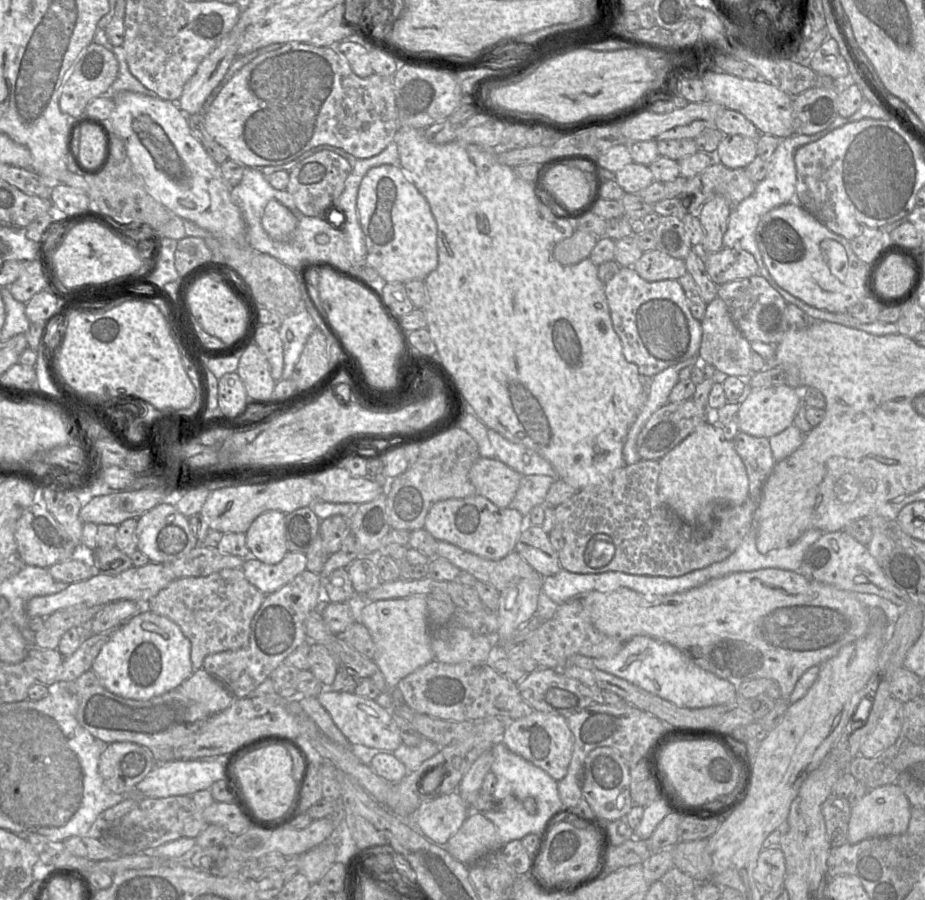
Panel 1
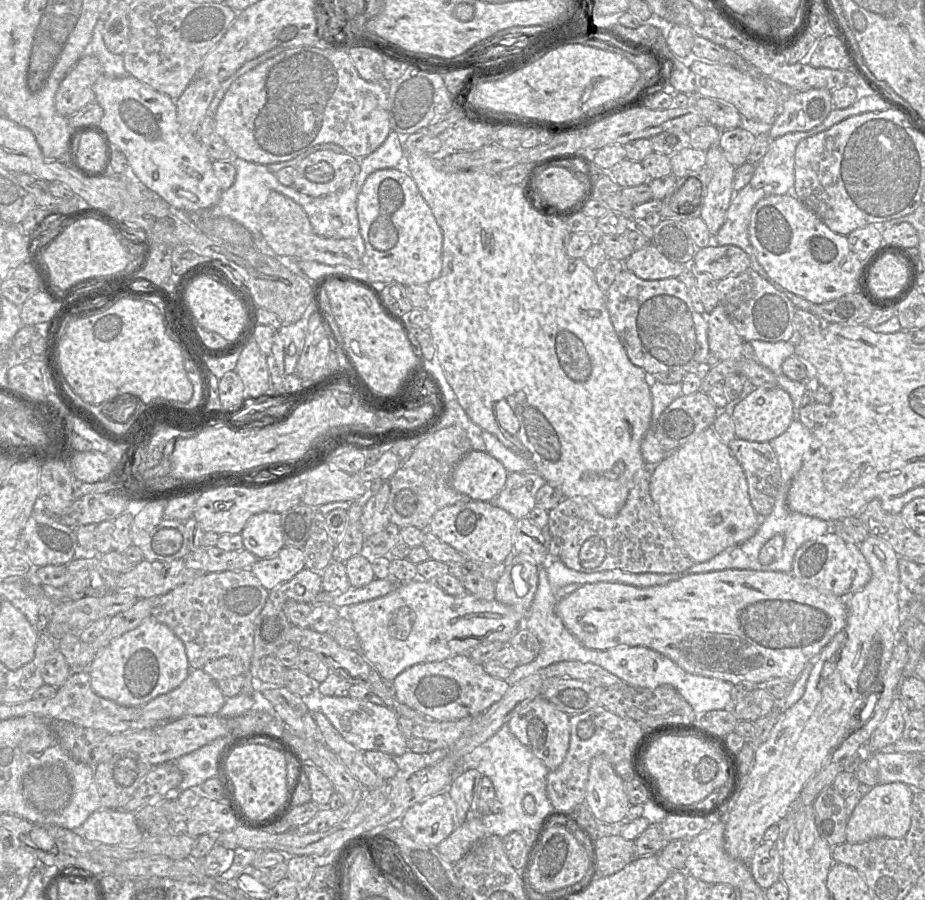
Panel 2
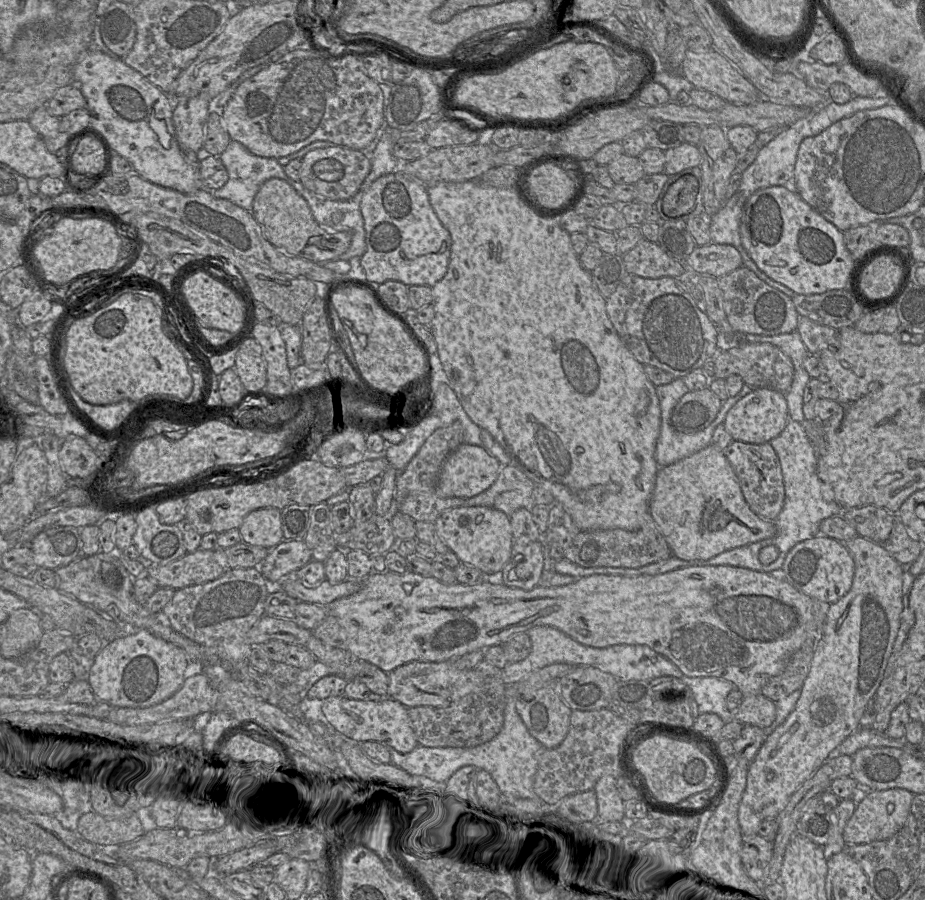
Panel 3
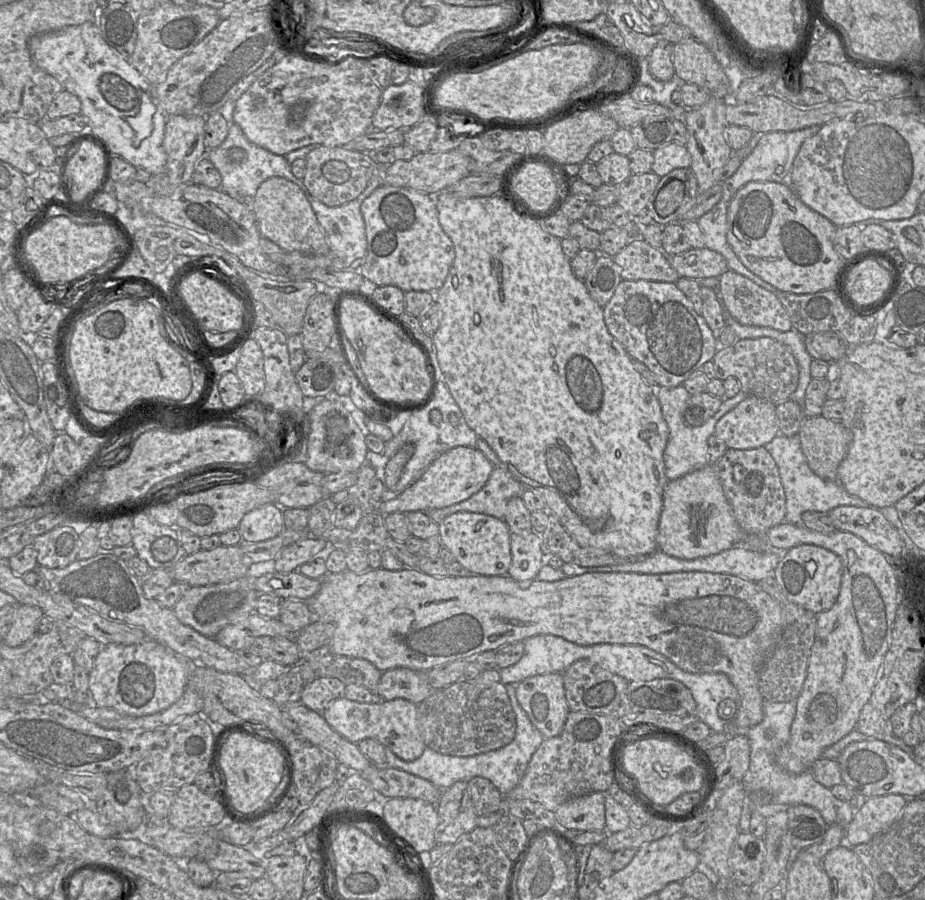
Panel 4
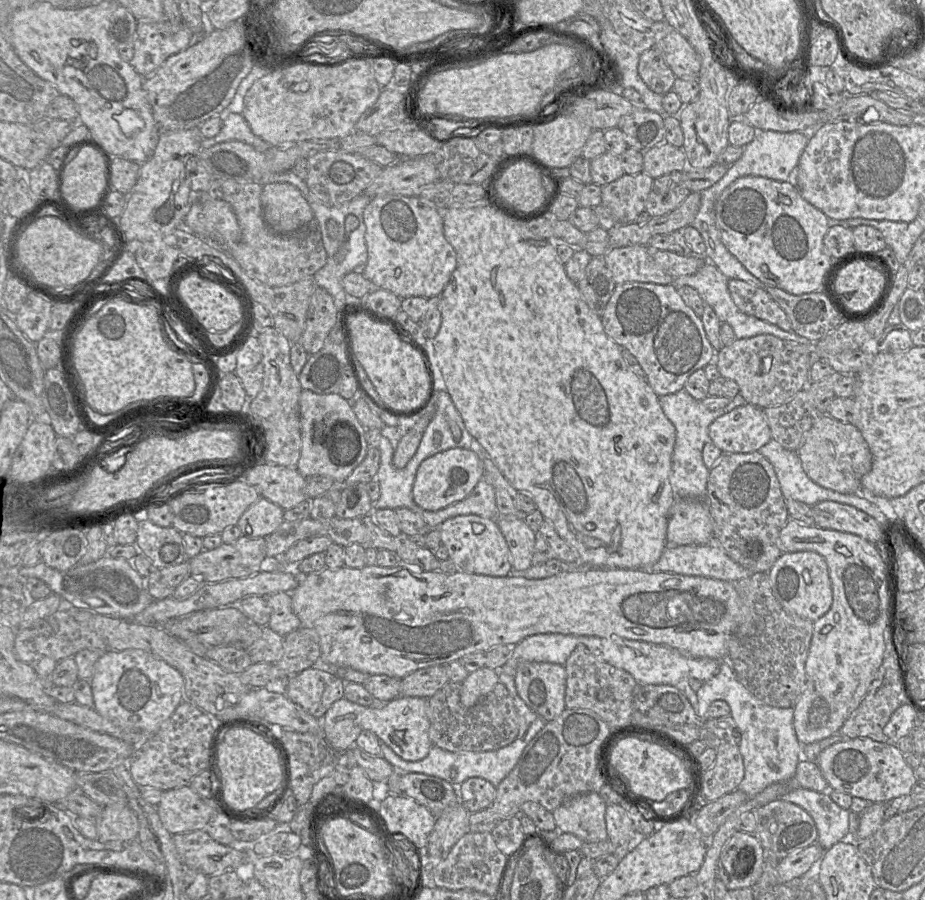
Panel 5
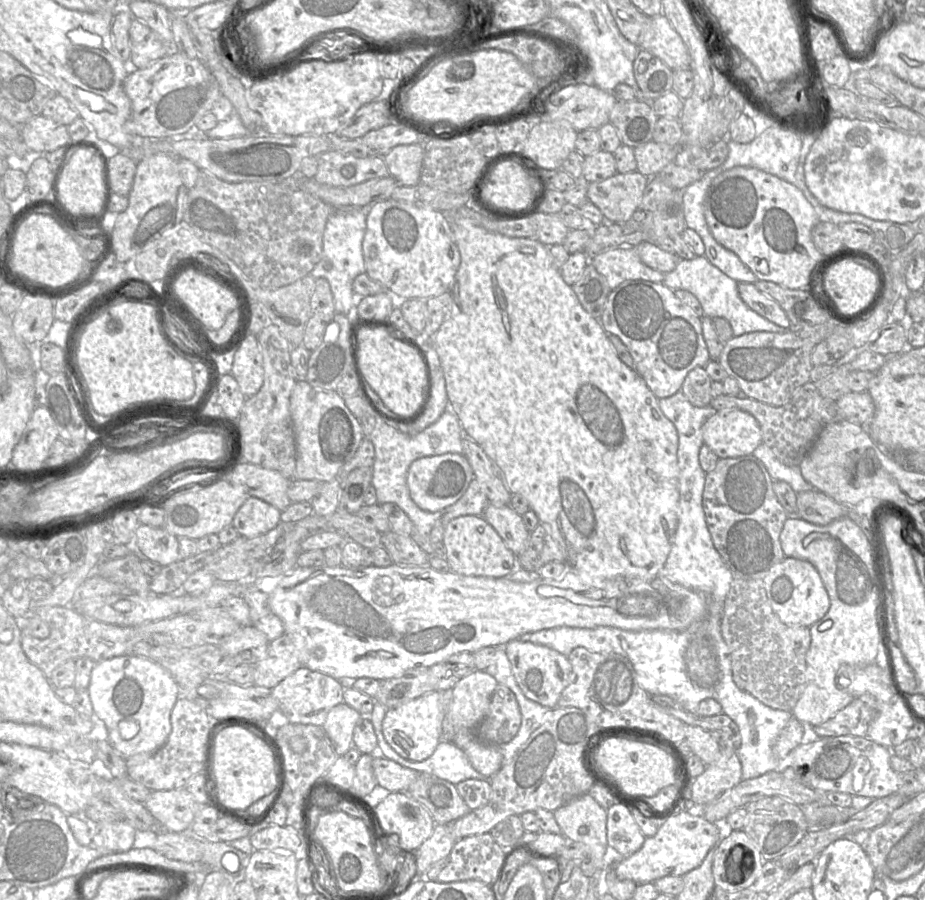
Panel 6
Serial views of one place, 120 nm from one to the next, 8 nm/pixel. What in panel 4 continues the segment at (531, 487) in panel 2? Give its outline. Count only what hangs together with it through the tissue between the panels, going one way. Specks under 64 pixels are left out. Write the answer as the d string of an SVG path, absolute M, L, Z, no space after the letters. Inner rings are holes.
M495 466L486 484L470 498L441 508L441 517L457 512L483 513L503 519L509 500L521 497L525 486L504 466Z

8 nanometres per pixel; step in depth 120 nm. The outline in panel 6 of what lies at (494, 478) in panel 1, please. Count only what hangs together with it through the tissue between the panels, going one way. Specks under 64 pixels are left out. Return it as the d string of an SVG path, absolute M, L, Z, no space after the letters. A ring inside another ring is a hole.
M445 453L414 460L408 469L407 486L410 497L419 508L435 512L460 499L473 478L472 467L463 454Z

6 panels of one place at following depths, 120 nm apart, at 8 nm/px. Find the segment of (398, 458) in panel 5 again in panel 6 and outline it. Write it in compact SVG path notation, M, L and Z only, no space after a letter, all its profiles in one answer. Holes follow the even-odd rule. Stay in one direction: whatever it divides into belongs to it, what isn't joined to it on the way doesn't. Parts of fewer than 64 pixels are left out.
M442 367L432 369L432 394L424 415L412 426L409 426L408 435L415 435L438 420L446 409L451 409L445 386Z

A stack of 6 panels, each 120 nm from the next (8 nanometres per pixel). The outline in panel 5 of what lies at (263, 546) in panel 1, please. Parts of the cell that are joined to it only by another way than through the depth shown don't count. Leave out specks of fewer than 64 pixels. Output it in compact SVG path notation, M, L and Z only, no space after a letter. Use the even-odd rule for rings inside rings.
M260 497L240 517L237 526L242 536L265 538L273 533L283 519L284 510L270 500Z

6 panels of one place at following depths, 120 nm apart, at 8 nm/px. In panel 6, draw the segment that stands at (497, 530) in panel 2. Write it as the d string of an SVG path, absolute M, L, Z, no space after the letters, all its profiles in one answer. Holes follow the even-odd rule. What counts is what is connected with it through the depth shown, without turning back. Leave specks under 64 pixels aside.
M463 515L449 521L443 540L451 571L467 576L508 577L517 567L517 558L483 516Z

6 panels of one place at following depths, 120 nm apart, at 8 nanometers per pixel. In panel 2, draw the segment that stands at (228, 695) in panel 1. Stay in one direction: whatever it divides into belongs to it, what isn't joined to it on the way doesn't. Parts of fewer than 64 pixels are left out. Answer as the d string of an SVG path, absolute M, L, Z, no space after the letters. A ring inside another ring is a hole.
M202 668L192 669L175 689L142 705L145 719L171 721L185 716L216 715L226 697Z

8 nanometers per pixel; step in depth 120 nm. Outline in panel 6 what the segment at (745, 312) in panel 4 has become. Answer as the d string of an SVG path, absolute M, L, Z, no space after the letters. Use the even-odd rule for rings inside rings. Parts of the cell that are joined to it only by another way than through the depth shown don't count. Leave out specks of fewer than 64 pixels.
M738 283L741 299L757 314L785 329L791 322L781 306L771 297L759 291L752 283Z

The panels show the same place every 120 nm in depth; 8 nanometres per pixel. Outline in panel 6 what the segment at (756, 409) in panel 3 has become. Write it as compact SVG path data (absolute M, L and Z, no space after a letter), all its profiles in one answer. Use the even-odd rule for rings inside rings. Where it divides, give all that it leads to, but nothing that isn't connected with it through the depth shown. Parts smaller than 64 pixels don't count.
M722 409L701 427L704 444L719 458L750 455L762 443L762 433L753 415L740 409Z

